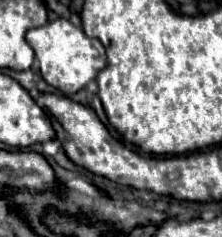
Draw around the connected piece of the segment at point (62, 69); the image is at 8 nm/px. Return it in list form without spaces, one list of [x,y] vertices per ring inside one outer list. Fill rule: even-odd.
[[[54,19],[42,27],[30,29],[26,33],[26,41],[36,53],[44,81],[66,95],[84,89],[92,79],[96,79],[98,71],[106,67],[106,51],[102,43],[98,39],[90,39],[80,27],[72,25],[68,19]]]

